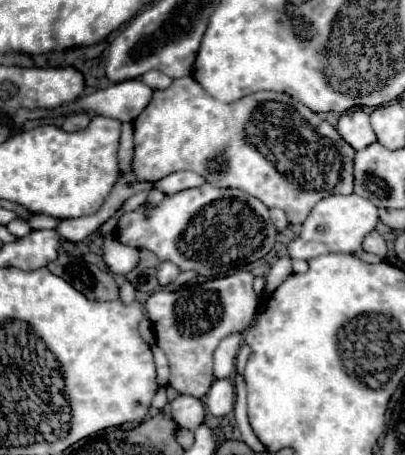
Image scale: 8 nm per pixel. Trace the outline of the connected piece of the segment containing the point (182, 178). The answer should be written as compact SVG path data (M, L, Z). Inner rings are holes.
M176 171L176 173L170 173L168 177L156 181L154 187L160 189L164 195L174 195L174 193L184 191L184 189L200 187L202 183L206 183L204 177L200 177L200 175L194 173L194 171Z

